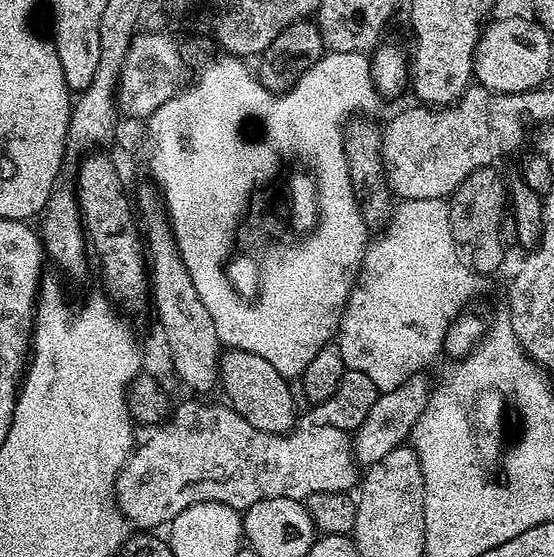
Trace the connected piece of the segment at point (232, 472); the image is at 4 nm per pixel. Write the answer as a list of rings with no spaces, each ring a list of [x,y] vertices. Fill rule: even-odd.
[[[195,401],[199,403],[183,403],[174,408],[170,412],[169,421],[164,422],[162,426],[155,431],[147,440],[140,442],[138,446],[132,450],[127,456],[127,460],[123,463],[123,468],[119,470],[119,474],[115,476],[115,500],[119,503],[121,513],[127,518],[128,524],[137,526],[139,529],[159,529],[162,525],[170,524],[171,520],[184,514],[191,506],[197,505],[199,502],[223,502],[225,505],[235,507],[240,513],[247,510],[257,501],[262,499],[272,499],[273,497],[285,497],[286,499],[298,499],[306,501],[313,493],[347,493],[356,486],[357,483],[357,464],[355,462],[355,449],[353,439],[350,434],[341,429],[329,429],[328,427],[317,427],[314,425],[296,426],[285,435],[270,435],[261,429],[253,429],[253,425],[249,425],[249,421],[245,421],[245,417],[241,417],[230,407],[219,403],[207,403],[211,401]]]

